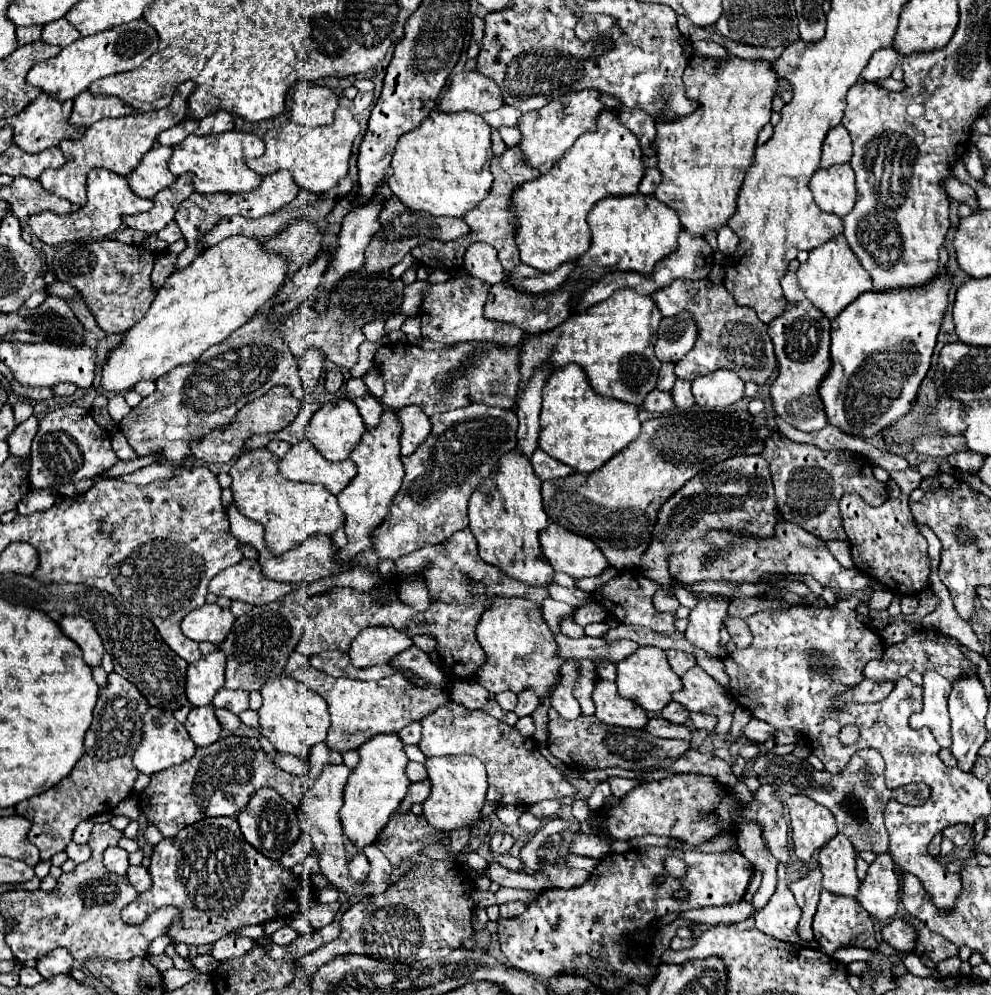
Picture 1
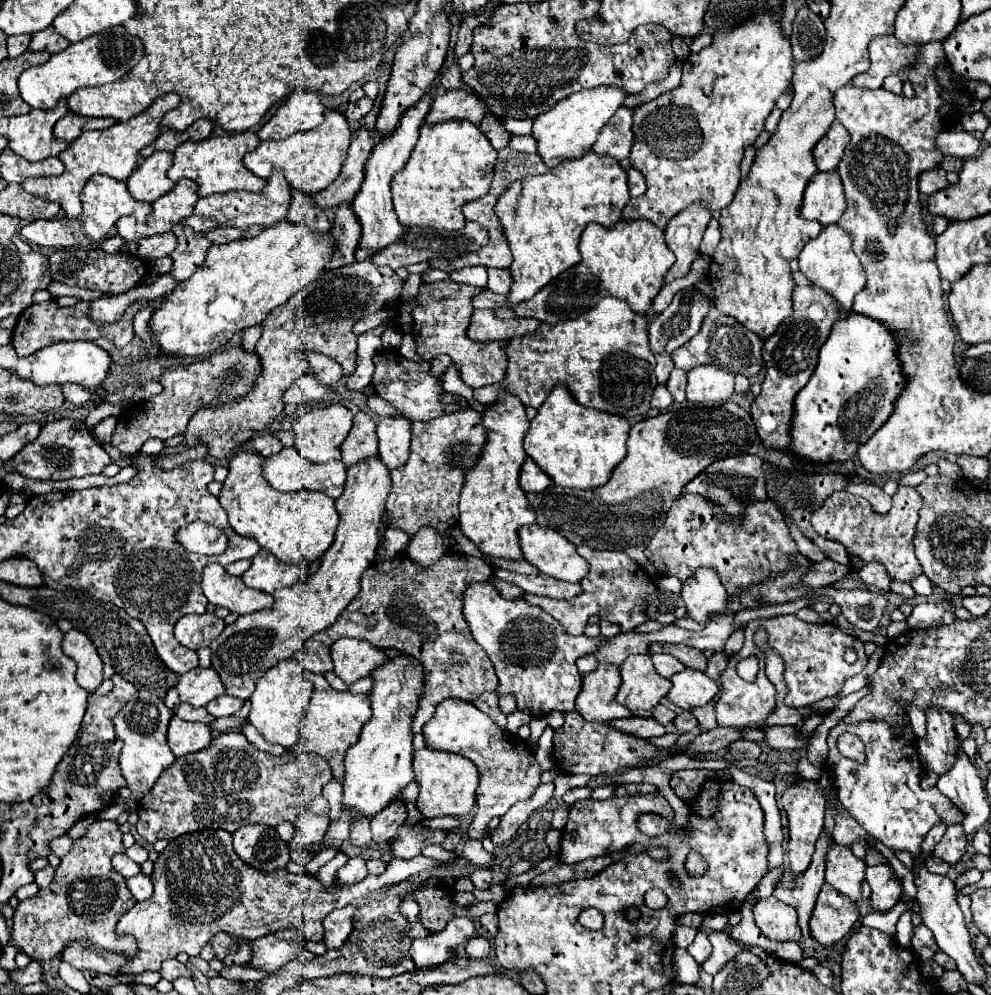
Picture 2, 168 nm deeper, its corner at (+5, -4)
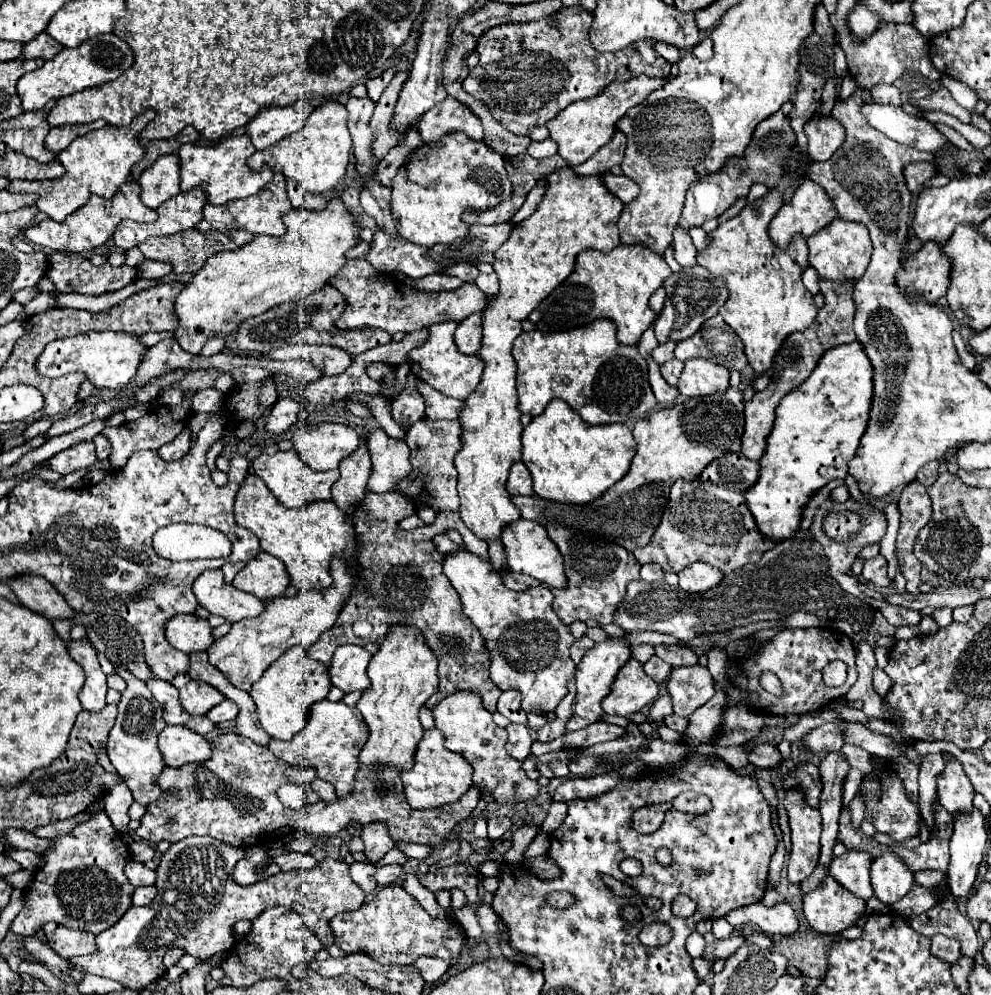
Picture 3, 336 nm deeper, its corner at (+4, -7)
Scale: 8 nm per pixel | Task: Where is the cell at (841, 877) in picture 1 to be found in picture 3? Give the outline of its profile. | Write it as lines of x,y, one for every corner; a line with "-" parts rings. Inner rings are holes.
847,851
831,861
829,873
855,897
873,897
873,887
869,883
871,855
867,851

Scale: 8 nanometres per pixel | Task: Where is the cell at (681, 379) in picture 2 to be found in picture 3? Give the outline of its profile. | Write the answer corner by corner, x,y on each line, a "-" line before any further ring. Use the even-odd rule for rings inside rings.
673,359
673,361
667,361
667,363
661,365
661,375
673,387
677,387
677,381
681,377
681,371
683,371
683,363
679,359

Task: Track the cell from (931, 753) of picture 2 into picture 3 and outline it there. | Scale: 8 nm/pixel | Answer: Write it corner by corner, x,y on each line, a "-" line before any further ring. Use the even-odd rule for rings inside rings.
953,755
945,759
945,769
939,773
937,793
939,803
951,815
967,813
973,807
973,785

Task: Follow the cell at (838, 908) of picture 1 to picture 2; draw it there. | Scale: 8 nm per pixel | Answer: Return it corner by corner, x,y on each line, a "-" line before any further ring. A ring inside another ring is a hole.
824,884
812,910
810,930
822,946
832,946
854,928
858,918
858,906
830,884

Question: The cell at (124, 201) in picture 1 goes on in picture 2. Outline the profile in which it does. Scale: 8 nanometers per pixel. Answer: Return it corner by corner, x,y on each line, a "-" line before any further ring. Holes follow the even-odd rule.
96,176
90,178
81,194
82,214
78,218
60,218
60,220
34,220
26,226
22,226
22,236
30,244
48,246
48,248
88,248
104,240
110,232
110,228
116,224
122,216
134,216
138,222
146,222
146,216
152,212
152,206
140,200
134,200
126,188
126,182
114,180
108,176

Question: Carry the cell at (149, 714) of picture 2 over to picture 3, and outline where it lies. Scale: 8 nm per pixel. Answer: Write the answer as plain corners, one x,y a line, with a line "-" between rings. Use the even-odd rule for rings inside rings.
115,667
115,669
117,669
117,675
121,675
127,681
127,689
123,691
123,697
119,703
119,715
109,733
107,755
113,767
117,769
117,773
127,783
129,791
133,793
133,799
141,805
151,805
161,797
161,789
155,783
155,779
165,769
165,761
157,749
157,737
167,723
163,719
163,709
149,693
149,687
141,679
135,679
131,673
127,673
123,667

